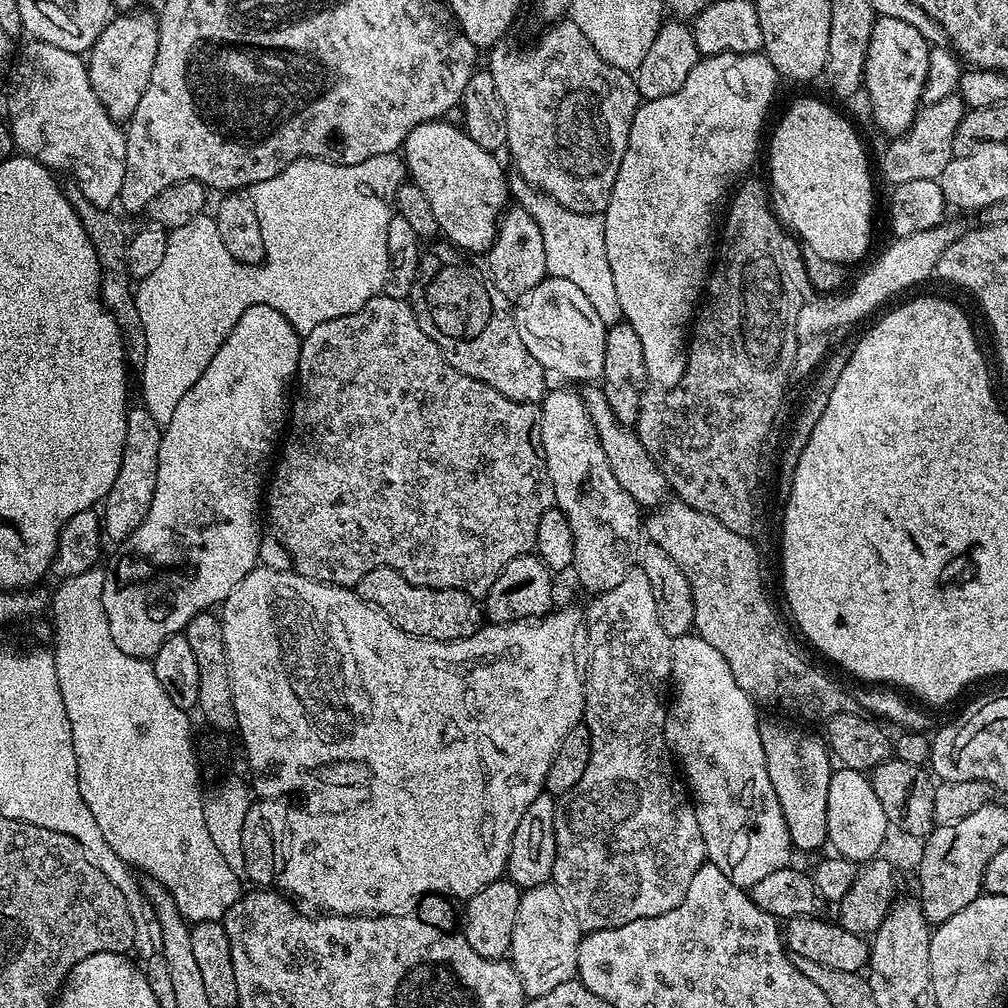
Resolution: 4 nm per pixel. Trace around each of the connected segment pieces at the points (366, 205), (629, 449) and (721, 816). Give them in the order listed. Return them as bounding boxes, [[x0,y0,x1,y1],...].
[[135,154,406,426],[579,383,670,510],[664,634,794,890]]

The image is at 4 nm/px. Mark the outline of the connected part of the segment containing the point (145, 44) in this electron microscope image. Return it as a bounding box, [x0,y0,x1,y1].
[86,10,158,122]

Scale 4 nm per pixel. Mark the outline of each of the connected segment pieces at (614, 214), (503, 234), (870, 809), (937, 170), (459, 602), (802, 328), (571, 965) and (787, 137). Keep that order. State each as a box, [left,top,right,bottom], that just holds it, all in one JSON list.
[[602,52,778,389],[486,206,548,298],[826,767,890,862],[880,94,965,186],[354,568,482,640],[796,222,961,342],[510,884,582,997],[766,96,872,266]]

